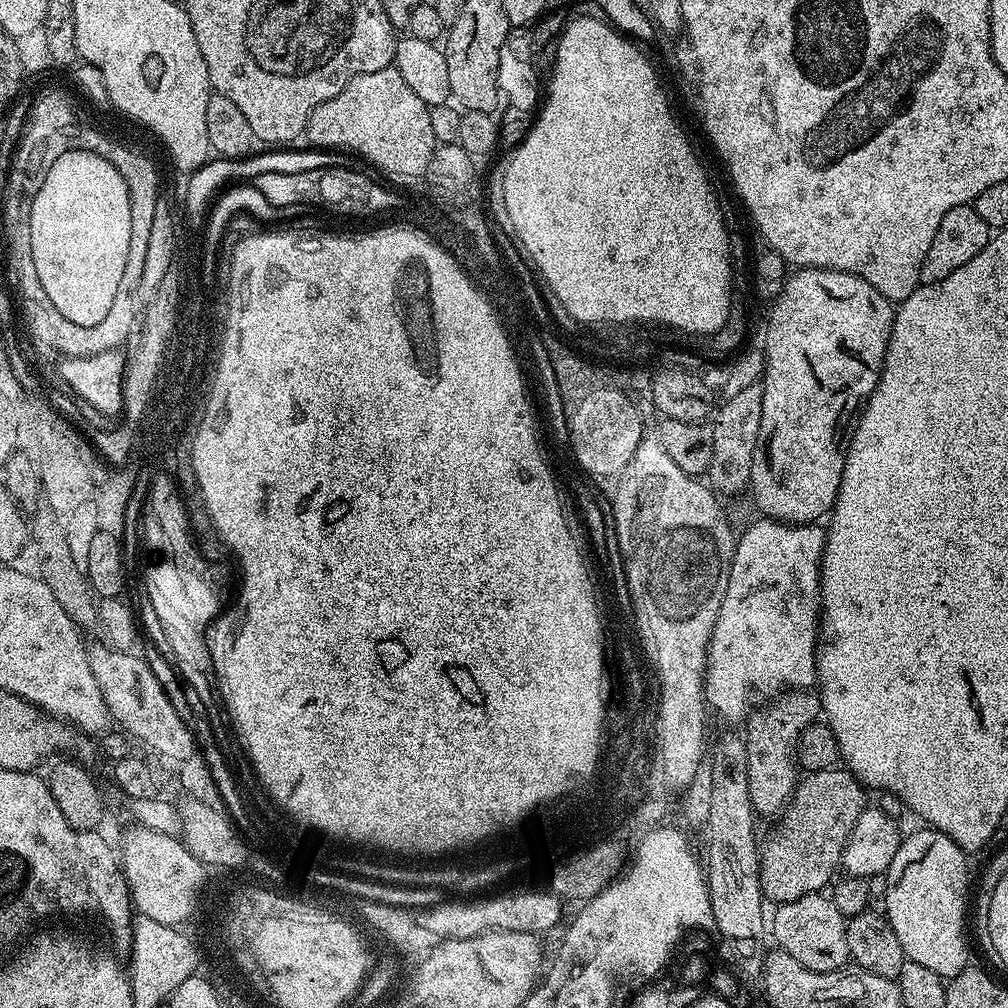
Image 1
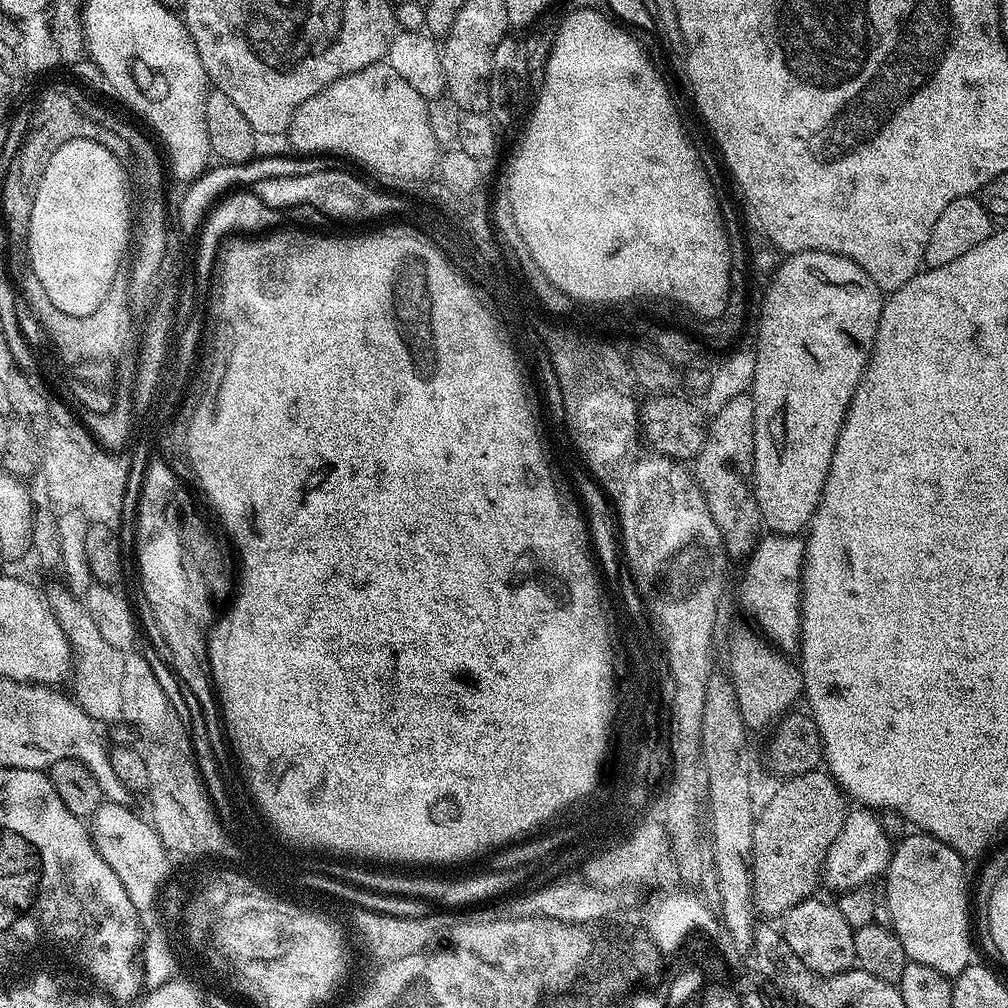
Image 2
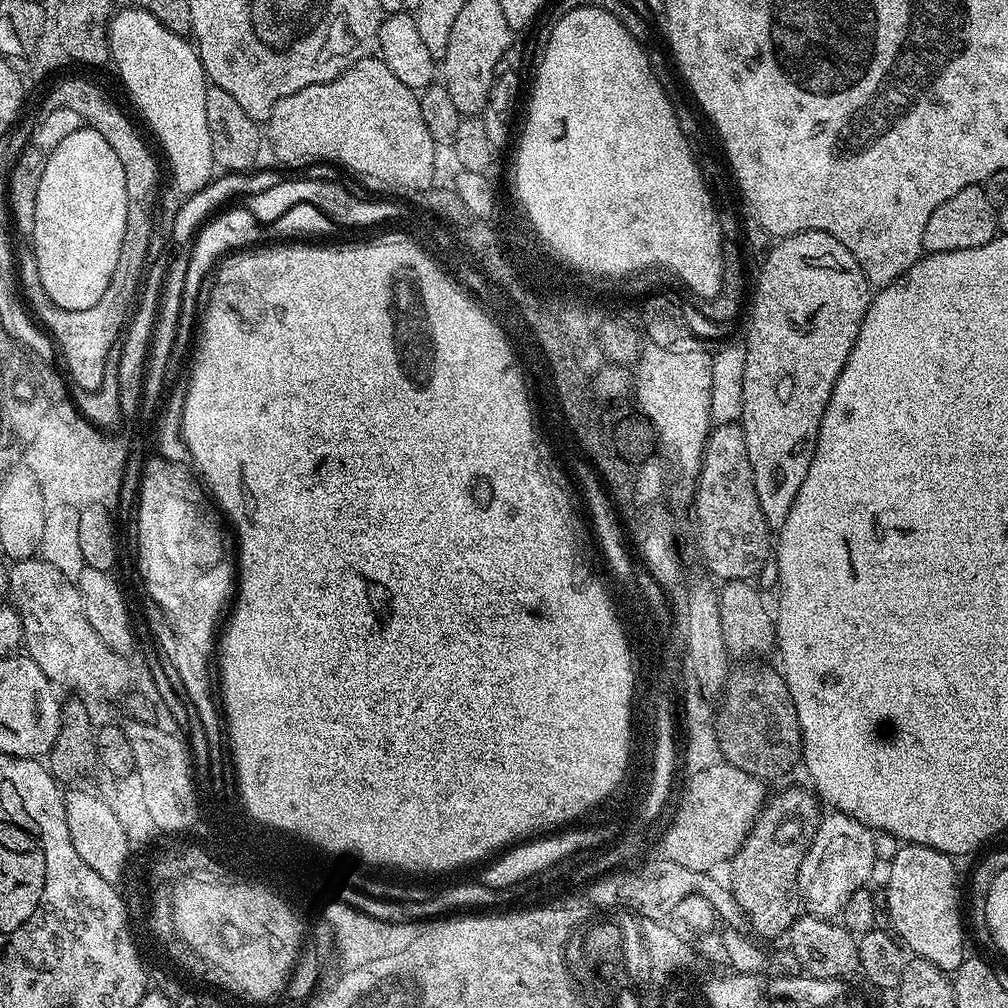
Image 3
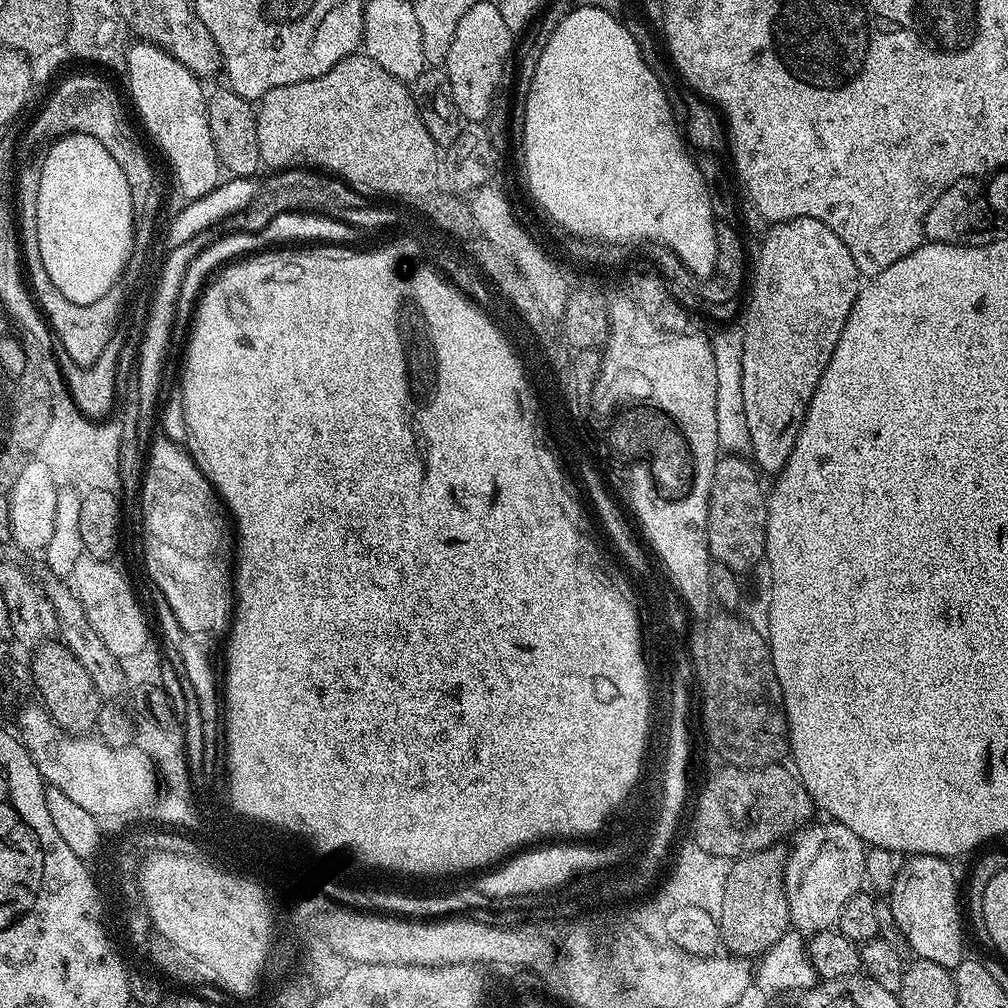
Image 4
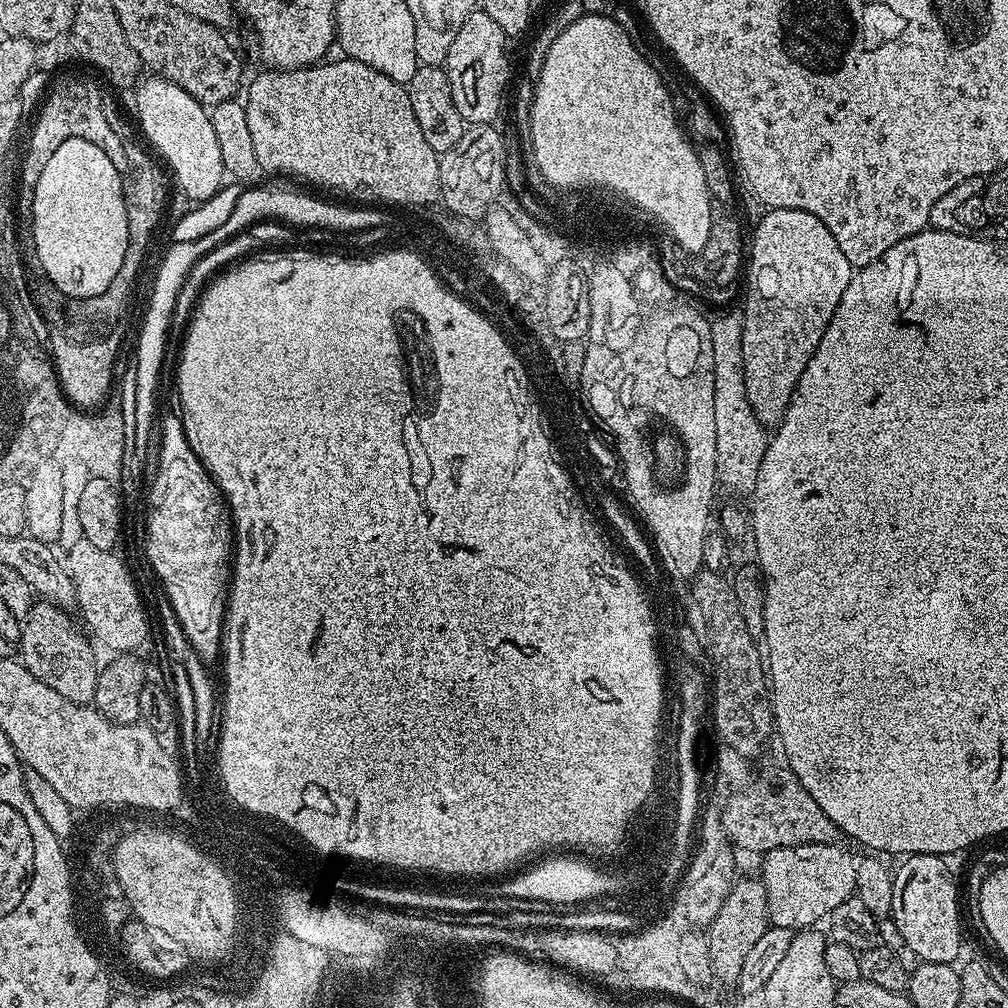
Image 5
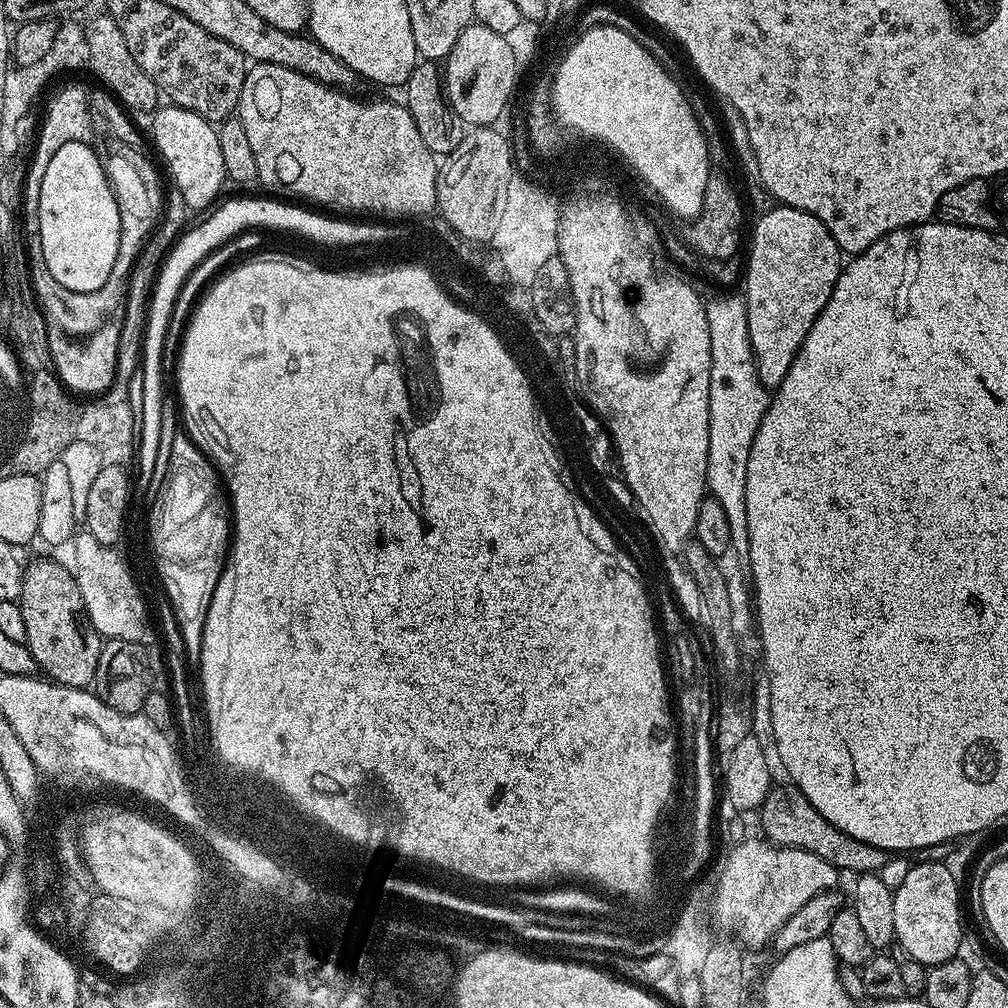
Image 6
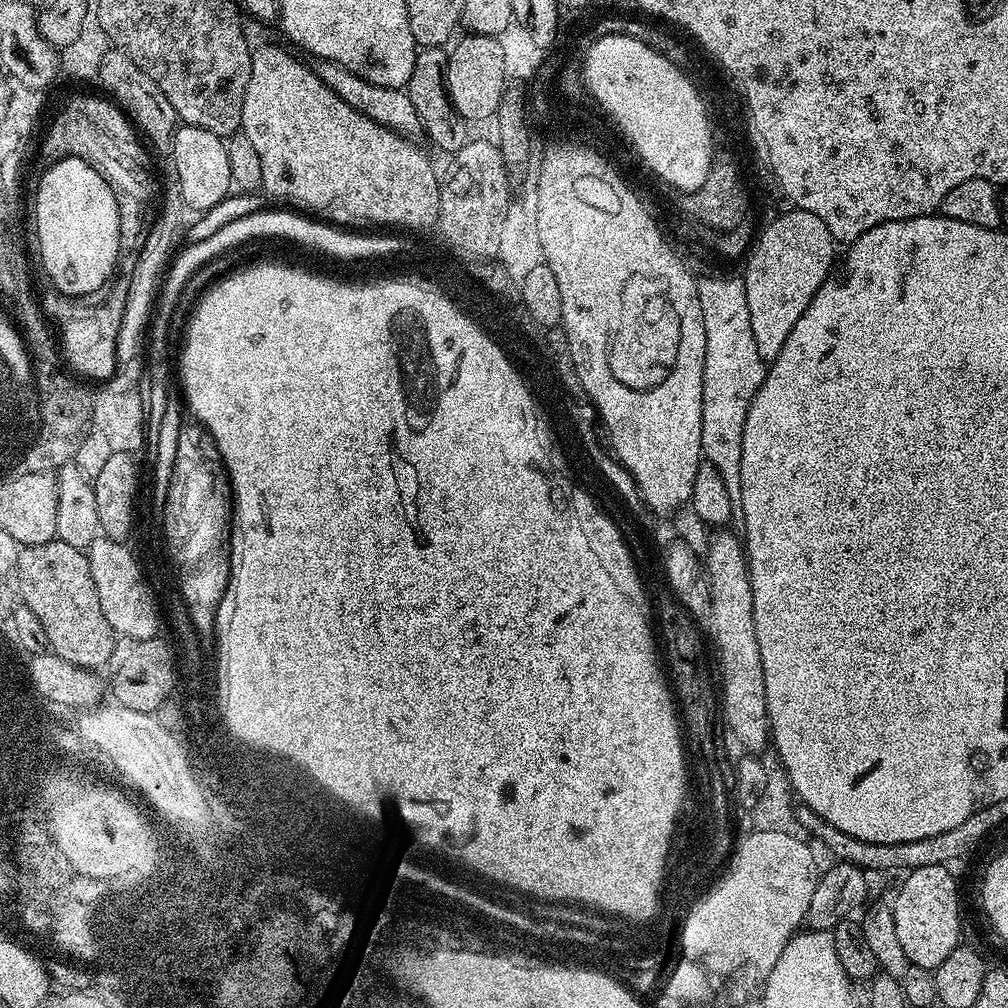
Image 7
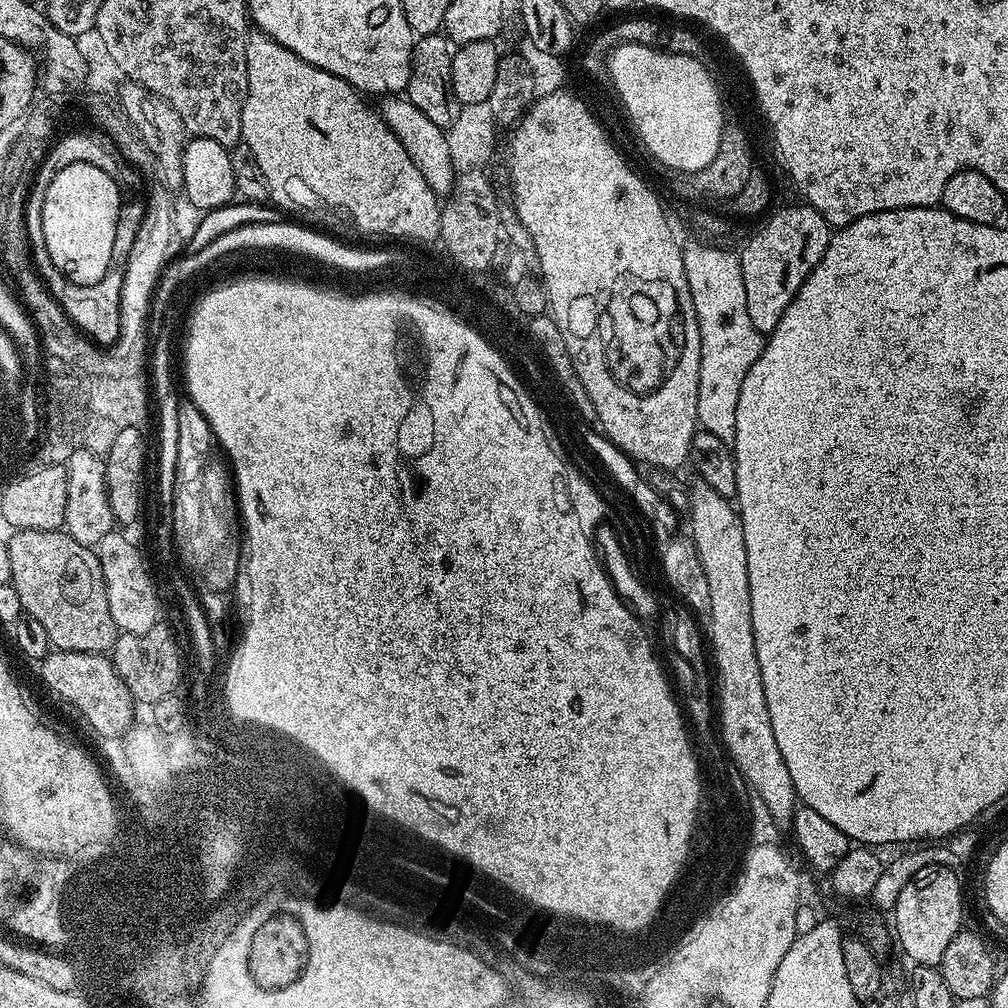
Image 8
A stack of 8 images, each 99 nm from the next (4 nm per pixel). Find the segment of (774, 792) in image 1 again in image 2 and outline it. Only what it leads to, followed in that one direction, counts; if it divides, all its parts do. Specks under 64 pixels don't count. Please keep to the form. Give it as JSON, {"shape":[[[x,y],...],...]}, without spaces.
{"shape":[[[744,632],[733,638],[726,672],[736,691],[743,717],[747,717],[750,724],[768,726],[778,718],[775,716],[786,711],[796,699],[801,699],[804,679],[799,667],[793,661],[791,664],[783,651],[773,647],[763,635],[757,635]]]}

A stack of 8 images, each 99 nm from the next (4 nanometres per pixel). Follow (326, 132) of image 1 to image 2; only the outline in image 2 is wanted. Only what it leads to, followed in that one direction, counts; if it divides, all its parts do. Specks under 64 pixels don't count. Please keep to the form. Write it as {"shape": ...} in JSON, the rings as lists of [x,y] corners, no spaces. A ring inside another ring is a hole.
{"shape":[[[387,62],[346,74],[318,90],[314,98],[306,98],[288,123],[286,140],[292,143],[291,151],[296,154],[327,154],[348,162],[361,158],[366,162],[363,171],[372,178],[387,175],[417,181],[424,173],[434,171],[442,156],[430,130],[428,100]],[[390,150],[394,150],[394,166],[390,164],[390,156],[376,154],[392,154]]]}

